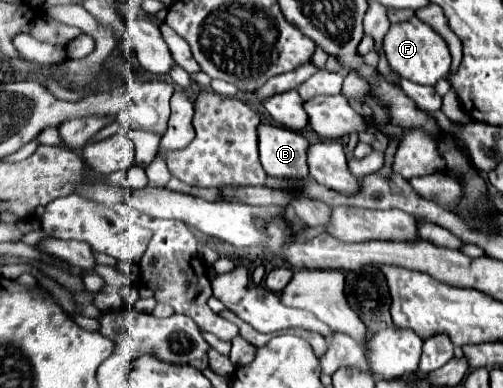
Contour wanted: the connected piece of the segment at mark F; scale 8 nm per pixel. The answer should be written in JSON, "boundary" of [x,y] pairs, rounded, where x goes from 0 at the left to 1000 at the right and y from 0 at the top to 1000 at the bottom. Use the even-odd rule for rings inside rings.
{"boundary":[[[821,44],[809,59],[777,64],[769,80],[769,95],[761,101],[761,131],[765,131],[765,147],[777,168],[777,178],[793,198],[813,204],[833,219],[865,219],[873,204],[889,198],[893,178],[897,178],[893,116],[885,111],[885,101],[877,90],[869,90],[853,64],[845,64],[829,44]]]}

